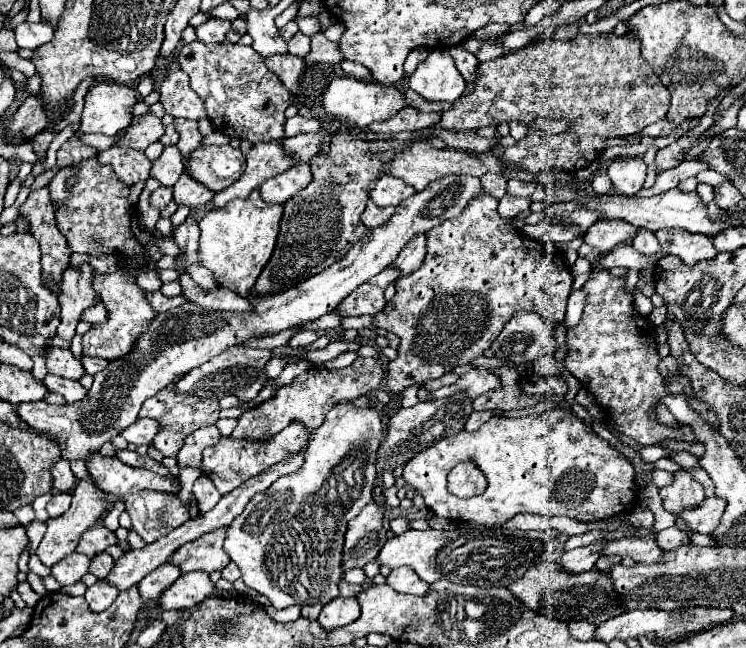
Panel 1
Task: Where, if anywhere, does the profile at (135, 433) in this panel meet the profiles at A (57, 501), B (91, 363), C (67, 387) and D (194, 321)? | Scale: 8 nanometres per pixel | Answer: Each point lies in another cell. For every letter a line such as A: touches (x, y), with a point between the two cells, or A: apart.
A: apart
B: apart
C: apart
D: touches (129, 425)

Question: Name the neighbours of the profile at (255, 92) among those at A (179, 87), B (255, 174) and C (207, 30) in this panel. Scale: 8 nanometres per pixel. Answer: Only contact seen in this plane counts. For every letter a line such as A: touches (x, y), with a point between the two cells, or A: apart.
A: touches (194, 91)
B: touches (267, 141)
C: touches (209, 42)

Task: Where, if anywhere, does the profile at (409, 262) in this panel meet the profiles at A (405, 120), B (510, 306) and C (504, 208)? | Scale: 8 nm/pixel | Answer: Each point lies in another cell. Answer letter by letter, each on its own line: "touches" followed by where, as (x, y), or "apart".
A: apart
B: touches (422, 260)
C: apart

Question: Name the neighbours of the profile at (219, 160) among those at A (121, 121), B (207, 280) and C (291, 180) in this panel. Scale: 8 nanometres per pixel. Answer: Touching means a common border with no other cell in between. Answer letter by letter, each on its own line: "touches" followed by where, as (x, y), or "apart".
A: apart
B: apart
C: apart

